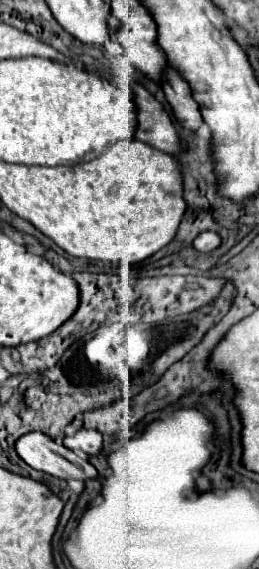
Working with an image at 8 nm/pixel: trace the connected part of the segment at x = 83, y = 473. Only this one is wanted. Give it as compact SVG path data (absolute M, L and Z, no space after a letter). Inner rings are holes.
M26 433L24 437L20 437L16 441L16 453L32 469L48 473L58 479L86 481L98 475L96 469L86 459L80 459L64 445L56 445L44 433Z

